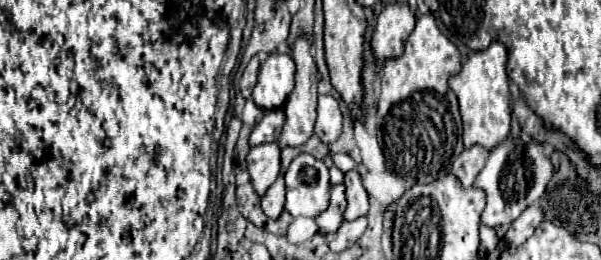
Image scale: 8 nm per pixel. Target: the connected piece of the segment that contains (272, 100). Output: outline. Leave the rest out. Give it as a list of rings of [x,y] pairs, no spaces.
[[[271,52],[259,68],[259,80],[253,88],[253,100],[261,110],[281,108],[295,86],[295,62],[289,54]]]

